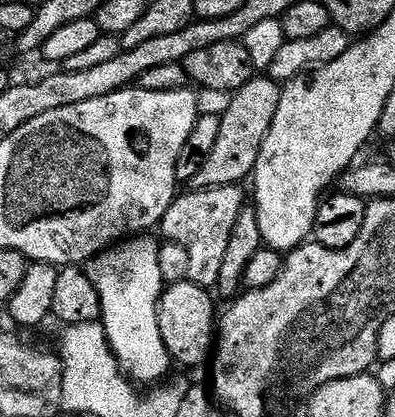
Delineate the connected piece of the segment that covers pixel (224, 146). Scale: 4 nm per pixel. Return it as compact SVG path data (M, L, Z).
M255 76L244 84L244 88L231 94L231 104L220 117L220 137L216 140L216 149L208 156L204 168L192 176L189 189L207 190L208 188L224 188L236 186L253 175L256 160L260 160L260 148L264 148L264 140L268 140L268 128L272 128L272 120L276 120L276 108L280 108L282 86L269 76Z

